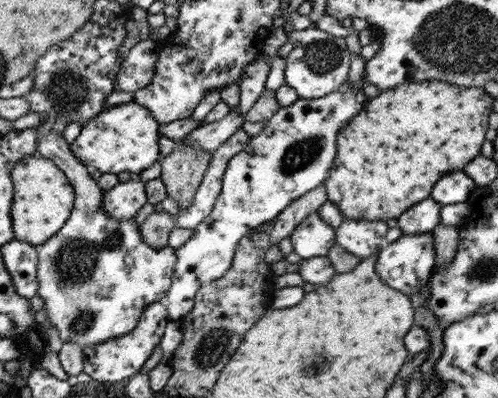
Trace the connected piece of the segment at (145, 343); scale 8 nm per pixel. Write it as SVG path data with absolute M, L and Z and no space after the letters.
M159 301L147 305L133 331L129 331L127 335L121 335L121 337L82 349L84 373L101 382L128 381L136 375L137 371L142 369L155 351L155 347L159 346L163 335L165 335L164 329L171 321L165 302Z

